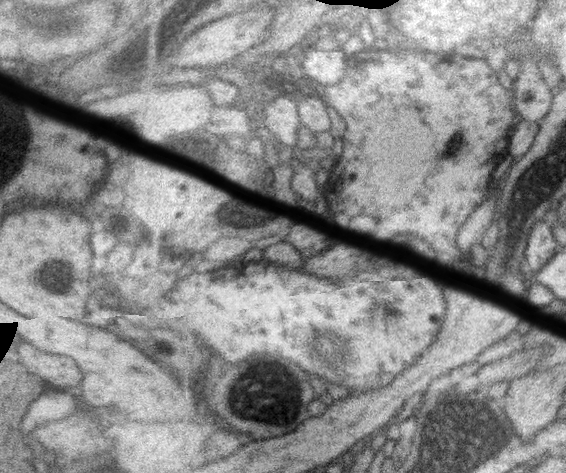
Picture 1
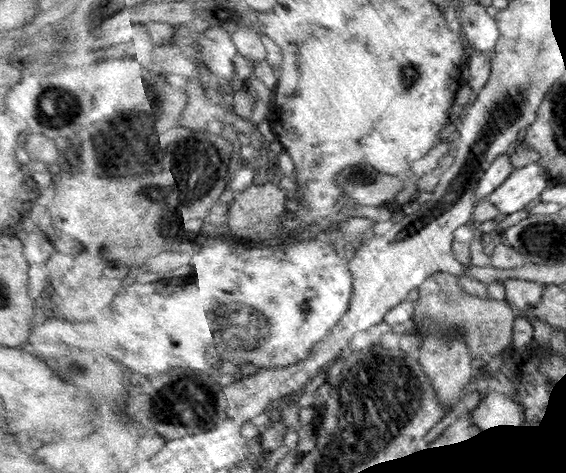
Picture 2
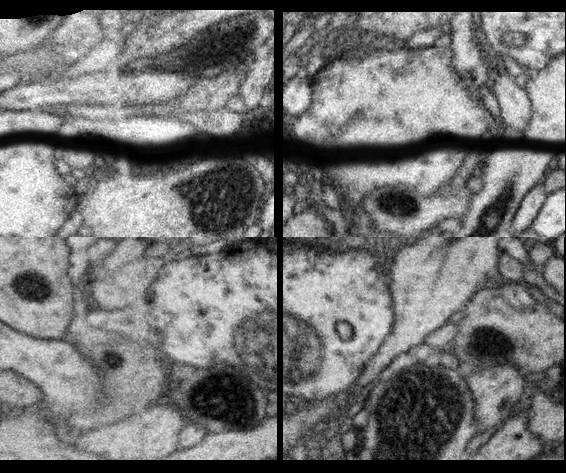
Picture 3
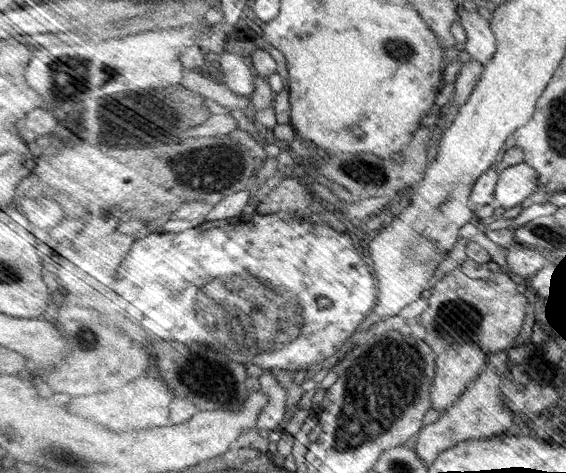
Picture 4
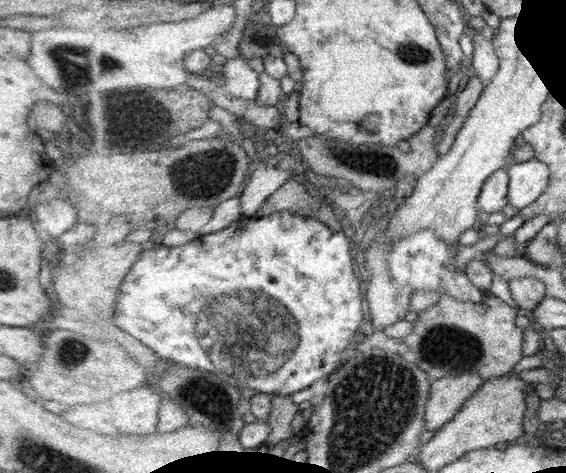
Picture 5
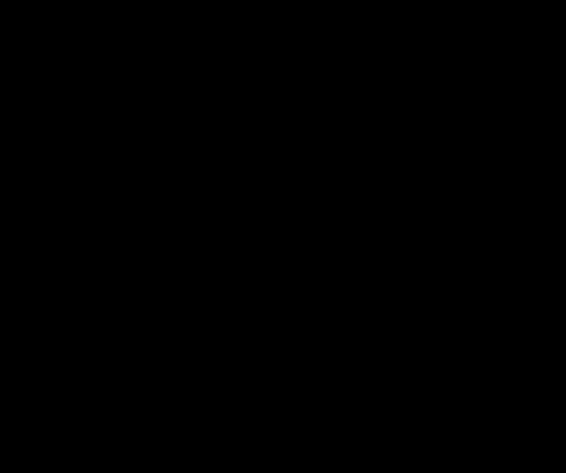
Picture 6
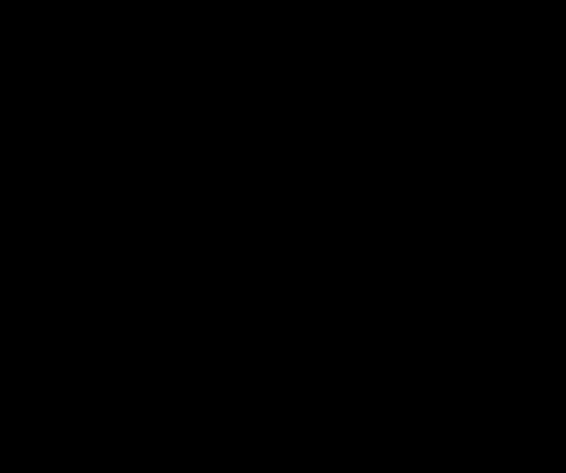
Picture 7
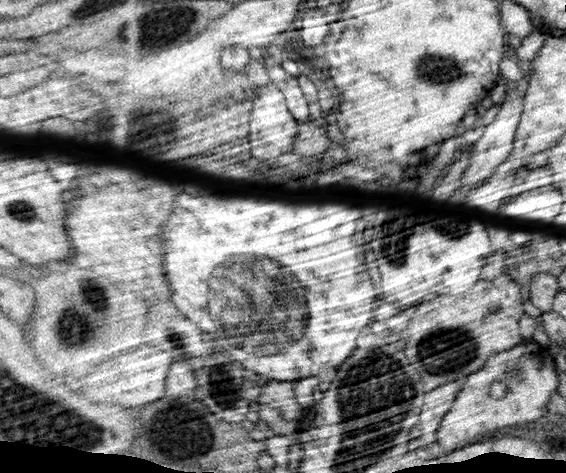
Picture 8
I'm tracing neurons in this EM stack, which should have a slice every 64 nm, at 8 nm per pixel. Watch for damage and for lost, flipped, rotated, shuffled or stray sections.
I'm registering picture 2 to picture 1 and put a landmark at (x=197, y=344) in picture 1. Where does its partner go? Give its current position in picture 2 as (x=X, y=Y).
(x=112, y=358)

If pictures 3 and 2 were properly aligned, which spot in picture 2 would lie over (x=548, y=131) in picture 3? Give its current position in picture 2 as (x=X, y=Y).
(x=515, y=61)

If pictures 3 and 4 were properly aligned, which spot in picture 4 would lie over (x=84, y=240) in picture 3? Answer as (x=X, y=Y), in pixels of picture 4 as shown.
(x=45, y=221)

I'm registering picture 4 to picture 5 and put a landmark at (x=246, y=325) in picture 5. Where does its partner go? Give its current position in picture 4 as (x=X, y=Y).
(x=244, y=303)

